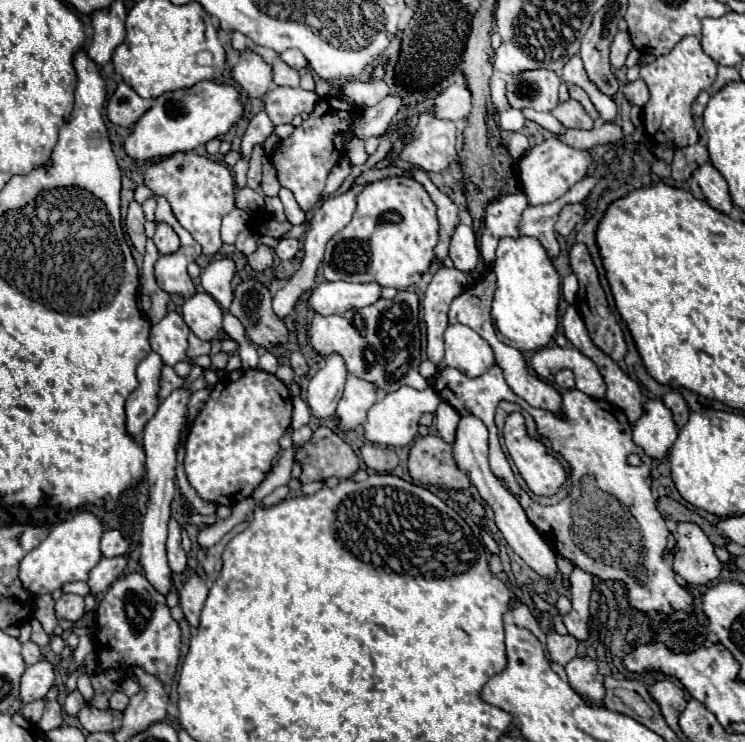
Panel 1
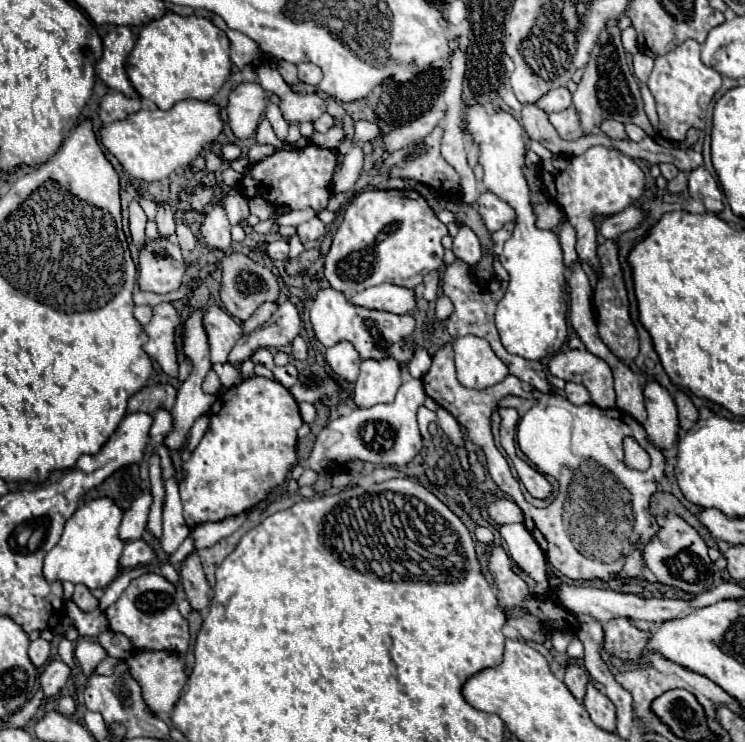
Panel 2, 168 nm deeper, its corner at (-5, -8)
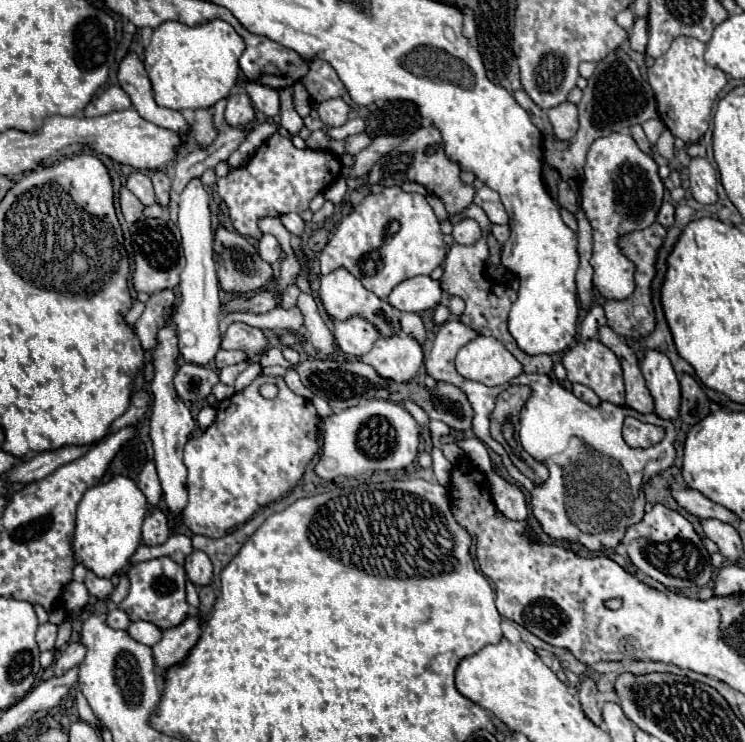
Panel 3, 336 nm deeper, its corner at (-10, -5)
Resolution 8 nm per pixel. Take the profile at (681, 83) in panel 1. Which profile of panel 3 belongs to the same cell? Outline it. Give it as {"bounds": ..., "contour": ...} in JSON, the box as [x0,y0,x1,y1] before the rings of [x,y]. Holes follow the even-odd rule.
{"bounds":[647,37,727,143],"contour":[[[677,37],[671,43],[671,49],[655,59],[647,69],[647,81],[655,91],[657,111],[665,127],[685,143],[697,143],[711,121],[711,107],[719,91],[725,87],[727,77],[721,69],[709,67],[703,59],[705,45],[693,37]]]}

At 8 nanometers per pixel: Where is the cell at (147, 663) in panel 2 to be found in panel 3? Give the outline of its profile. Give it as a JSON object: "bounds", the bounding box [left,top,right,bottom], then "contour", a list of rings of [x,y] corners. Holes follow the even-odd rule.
{"bounds":[151,615,201,675],"contour":[[[187,615],[181,625],[167,629],[163,633],[163,639],[151,647],[157,673],[163,675],[167,667],[183,661],[191,647],[197,643],[199,635],[201,635],[199,615]]]}

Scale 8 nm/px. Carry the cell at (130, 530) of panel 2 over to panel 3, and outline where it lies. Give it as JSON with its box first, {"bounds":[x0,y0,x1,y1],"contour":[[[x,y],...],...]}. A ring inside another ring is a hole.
{"bounds":[139,461,161,507],"contour":[[[147,461],[143,465],[141,475],[139,475],[139,487],[145,493],[149,505],[155,507],[159,503],[159,499],[161,499],[161,483],[159,483],[159,477],[157,477],[153,461]]]}

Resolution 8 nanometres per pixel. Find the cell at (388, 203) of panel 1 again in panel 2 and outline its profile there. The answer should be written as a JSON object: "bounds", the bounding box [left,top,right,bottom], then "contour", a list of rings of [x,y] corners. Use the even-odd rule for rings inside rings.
{"bounds":[324,190,448,294],"contour":[[[364,190],[360,192],[348,206],[344,220],[334,234],[332,248],[324,262],[324,278],[330,282],[334,290],[342,290],[344,294],[354,294],[366,290],[376,284],[396,284],[396,286],[410,286],[414,276],[426,276],[428,272],[442,268],[444,246],[442,238],[448,234],[446,226],[436,218],[434,210],[428,202],[414,190]]]}

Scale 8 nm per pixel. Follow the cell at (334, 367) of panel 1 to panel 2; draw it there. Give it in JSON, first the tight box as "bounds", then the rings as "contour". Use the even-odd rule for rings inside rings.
{"bounds":[326,342,360,384],"contour":[[[340,342],[326,350],[326,362],[342,384],[354,384],[358,378],[360,358],[350,342]]]}

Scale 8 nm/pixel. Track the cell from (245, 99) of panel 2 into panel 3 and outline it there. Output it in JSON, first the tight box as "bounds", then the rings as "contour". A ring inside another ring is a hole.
{"bounds":[225,93,255,127],"contour":[[[235,93],[227,97],[225,107],[225,121],[231,127],[245,127],[255,119],[255,109],[251,107],[251,101],[245,93]]]}

